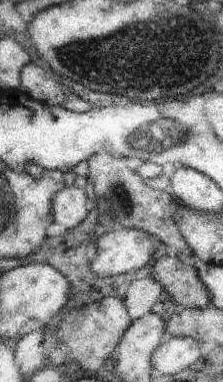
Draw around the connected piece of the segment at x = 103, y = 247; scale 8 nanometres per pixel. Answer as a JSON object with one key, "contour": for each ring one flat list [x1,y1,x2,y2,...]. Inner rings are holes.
{"contour":[[114,228,101,236,98,240,98,257,92,261,92,272,95,272,99,277,110,278,128,274,136,270,144,269,151,264,152,255,156,251,157,240,153,234,143,230,133,228]]}

